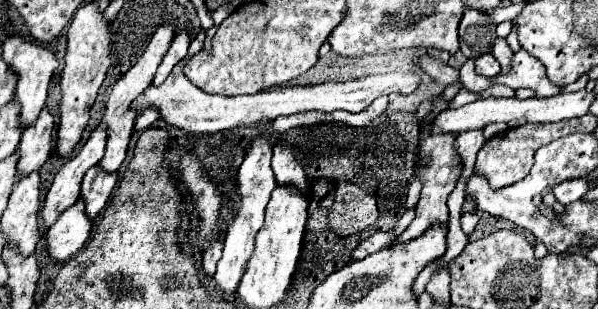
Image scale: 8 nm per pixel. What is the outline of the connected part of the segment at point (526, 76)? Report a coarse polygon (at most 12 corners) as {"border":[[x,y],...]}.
{"border":[[520,50],[510,74],[498,84],[532,88],[536,96],[556,96],[560,86],[546,78],[544,64]]}

